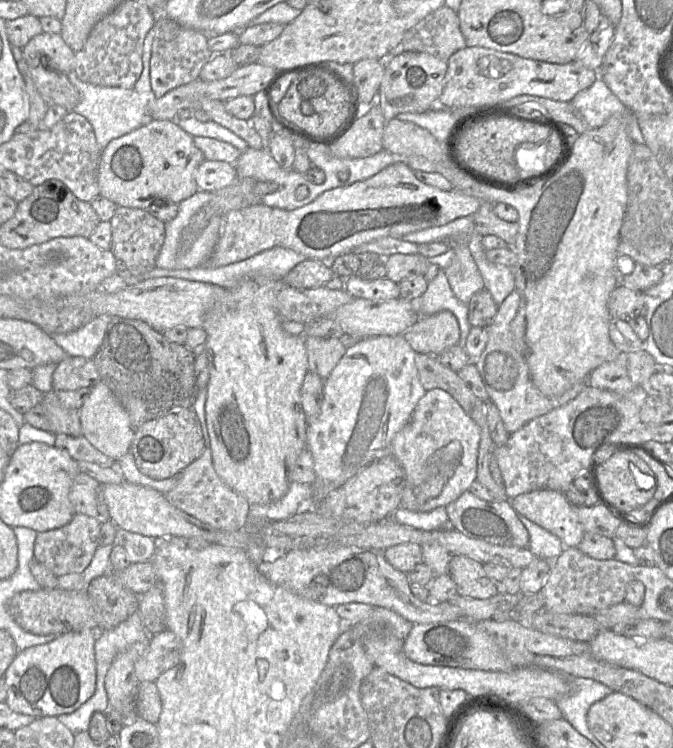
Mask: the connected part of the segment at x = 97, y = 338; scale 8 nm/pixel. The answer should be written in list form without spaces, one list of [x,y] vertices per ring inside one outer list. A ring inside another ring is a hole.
[[[109,315],[97,316],[73,332],[50,336],[68,356],[93,359],[103,343],[111,319],[112,317]]]

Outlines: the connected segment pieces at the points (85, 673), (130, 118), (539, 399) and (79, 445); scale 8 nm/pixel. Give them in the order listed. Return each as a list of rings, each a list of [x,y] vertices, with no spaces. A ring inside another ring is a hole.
[[[96,630],[68,632],[57,636],[53,641],[19,651],[4,675],[7,683],[5,703],[15,712],[36,718],[69,714],[87,702],[96,690],[96,660],[94,645]]]
[[[153,27],[148,31],[143,43],[143,70],[133,88],[103,87],[81,81],[75,70],[67,74],[69,81],[78,90],[80,101],[73,112],[85,117],[93,127],[100,149],[103,151],[113,140],[153,121],[152,112],[156,97],[150,82],[150,61],[152,43],[154,39]]]
[[[515,289],[499,306],[496,316],[487,327],[489,340],[484,351],[477,359],[472,359],[490,400],[497,406],[505,428],[510,434],[519,430],[530,420],[566,405],[575,399],[587,385],[587,380],[581,381],[558,397],[547,397],[538,390],[531,380],[528,365],[515,344],[511,331],[511,323],[518,312],[519,305],[520,296]]]
[[[57,434],[54,446],[68,453],[76,461],[86,461],[104,467],[116,467],[111,457],[95,448],[84,436]]]

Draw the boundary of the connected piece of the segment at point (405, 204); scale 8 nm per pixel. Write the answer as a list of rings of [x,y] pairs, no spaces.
[[[397,159],[368,179],[325,191],[311,203],[294,210],[272,208],[259,202],[228,212],[223,219],[222,233],[218,242],[203,266],[221,267],[240,262],[273,247],[292,249],[307,259],[332,261],[342,254],[352,253],[357,246],[382,237],[400,239],[412,232],[443,226],[457,218],[471,216],[478,211],[481,202],[477,197],[456,189],[443,191],[420,182],[415,177],[414,171],[404,161]]]

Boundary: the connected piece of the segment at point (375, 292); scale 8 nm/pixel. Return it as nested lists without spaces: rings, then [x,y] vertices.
[[[350,276],[344,280],[344,290],[354,298],[395,300],[400,298],[398,283],[388,279],[367,279]]]

